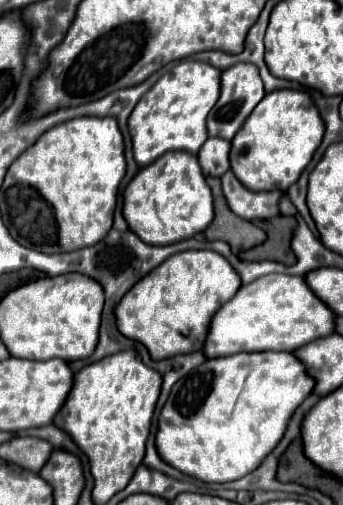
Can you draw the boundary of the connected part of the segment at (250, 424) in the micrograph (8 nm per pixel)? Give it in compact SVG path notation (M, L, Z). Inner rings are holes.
M236 353L230 357L208 359L172 387L158 419L156 449L170 467L184 475L196 477L204 483L236 481L254 471L278 445L292 413L312 393L312 389L312 377L308 377L304 365L292 353Z

